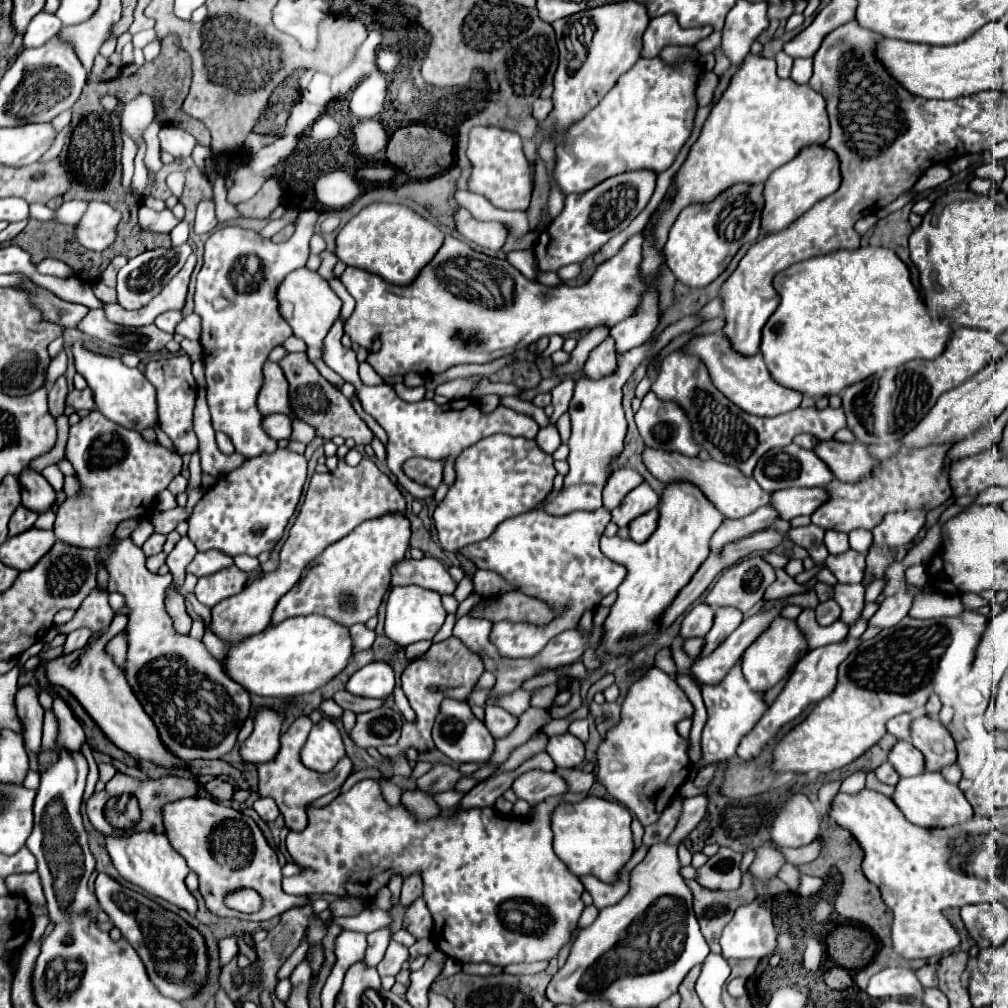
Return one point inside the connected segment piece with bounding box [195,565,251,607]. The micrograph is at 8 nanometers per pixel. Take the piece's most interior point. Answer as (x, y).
(211, 589)

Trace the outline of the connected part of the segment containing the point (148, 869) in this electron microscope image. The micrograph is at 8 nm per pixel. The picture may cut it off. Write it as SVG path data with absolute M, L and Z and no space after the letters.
M131 833L129 837L107 837L107 851L113 859L113 865L127 881L139 885L149 895L161 897L167 903L185 909L189 915L197 913L197 899L189 893L185 885L189 867L185 859L181 859L177 851L173 851L163 833Z

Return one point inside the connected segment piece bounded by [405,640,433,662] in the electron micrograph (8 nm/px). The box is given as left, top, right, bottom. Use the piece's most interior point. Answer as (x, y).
(415, 650)

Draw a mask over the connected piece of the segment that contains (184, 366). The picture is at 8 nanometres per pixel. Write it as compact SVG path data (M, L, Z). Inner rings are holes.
M179 355L179 357L171 357L171 359L149 361L145 377L157 389L157 405L159 405L161 429L173 441L173 447L175 447L175 451L179 455L191 455L197 449L197 437L195 437L195 431L193 431L193 407L195 407L197 385L195 385L195 379L191 375L189 357Z

